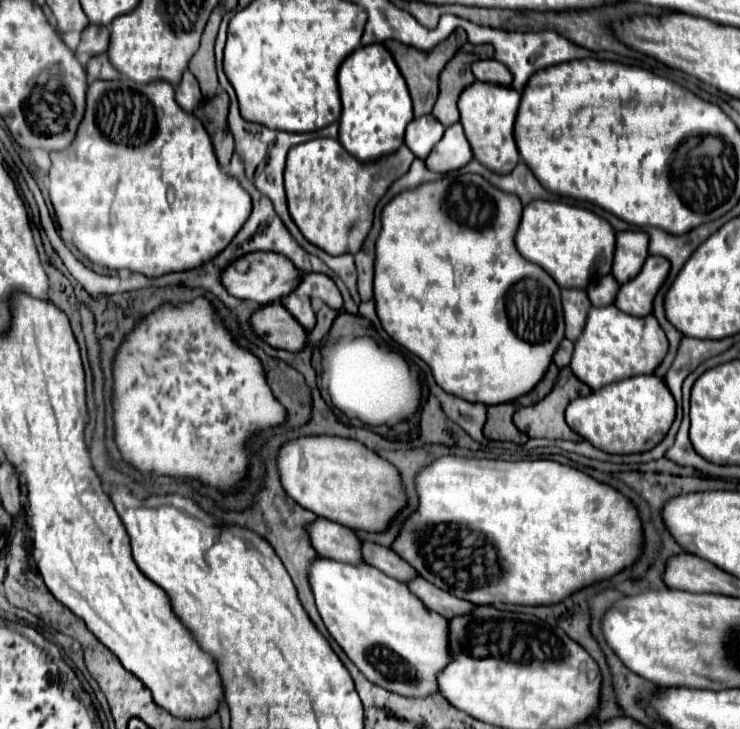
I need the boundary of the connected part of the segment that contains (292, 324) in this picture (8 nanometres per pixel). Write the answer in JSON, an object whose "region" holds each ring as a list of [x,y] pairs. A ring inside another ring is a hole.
{"region":[[[280,302],[256,310],[252,314],[252,326],[256,334],[274,348],[300,352],[308,342],[308,332]]]}

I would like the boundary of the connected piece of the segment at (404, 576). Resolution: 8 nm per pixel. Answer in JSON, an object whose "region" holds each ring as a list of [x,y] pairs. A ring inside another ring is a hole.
{"region":[[[364,542],[362,554],[364,554],[366,564],[382,570],[384,574],[392,576],[392,578],[398,580],[398,582],[404,582],[404,584],[406,584],[406,582],[418,578],[416,570],[414,570],[408,562],[404,562],[404,560],[402,560],[394,550],[390,550],[390,548]]]}

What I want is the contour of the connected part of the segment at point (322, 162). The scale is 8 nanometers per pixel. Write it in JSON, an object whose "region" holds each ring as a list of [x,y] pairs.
{"region":[[[318,138],[290,148],[284,186],[292,220],[308,242],[324,248],[328,254],[356,254],[374,222],[374,208],[390,184],[404,176],[416,156],[402,146],[398,152],[376,162],[360,162],[344,152],[332,138]]]}

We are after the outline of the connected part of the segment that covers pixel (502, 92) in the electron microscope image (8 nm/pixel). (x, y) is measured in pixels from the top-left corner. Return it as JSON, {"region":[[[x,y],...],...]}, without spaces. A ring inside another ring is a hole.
{"region":[[[474,82],[458,98],[460,124],[464,126],[464,134],[470,142],[474,158],[484,164],[492,172],[512,172],[518,164],[520,154],[514,142],[514,118],[518,112],[520,94],[512,86],[500,86],[490,82]]]}

